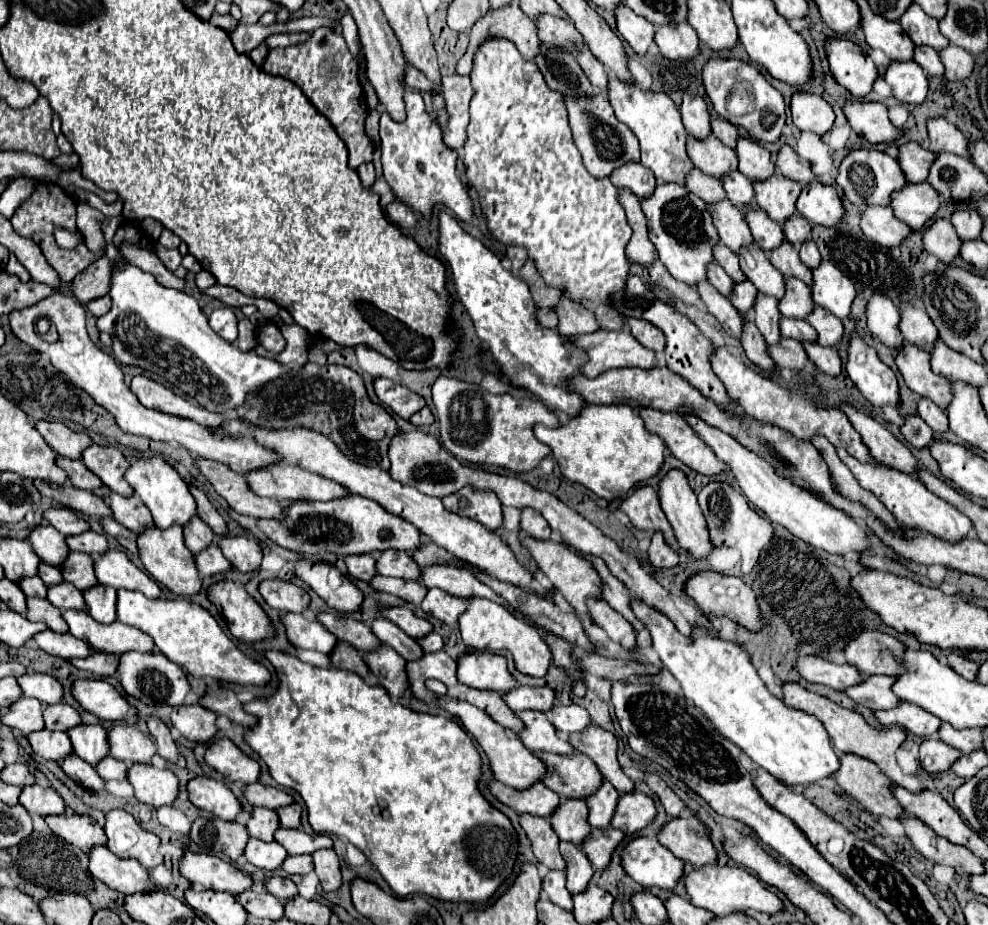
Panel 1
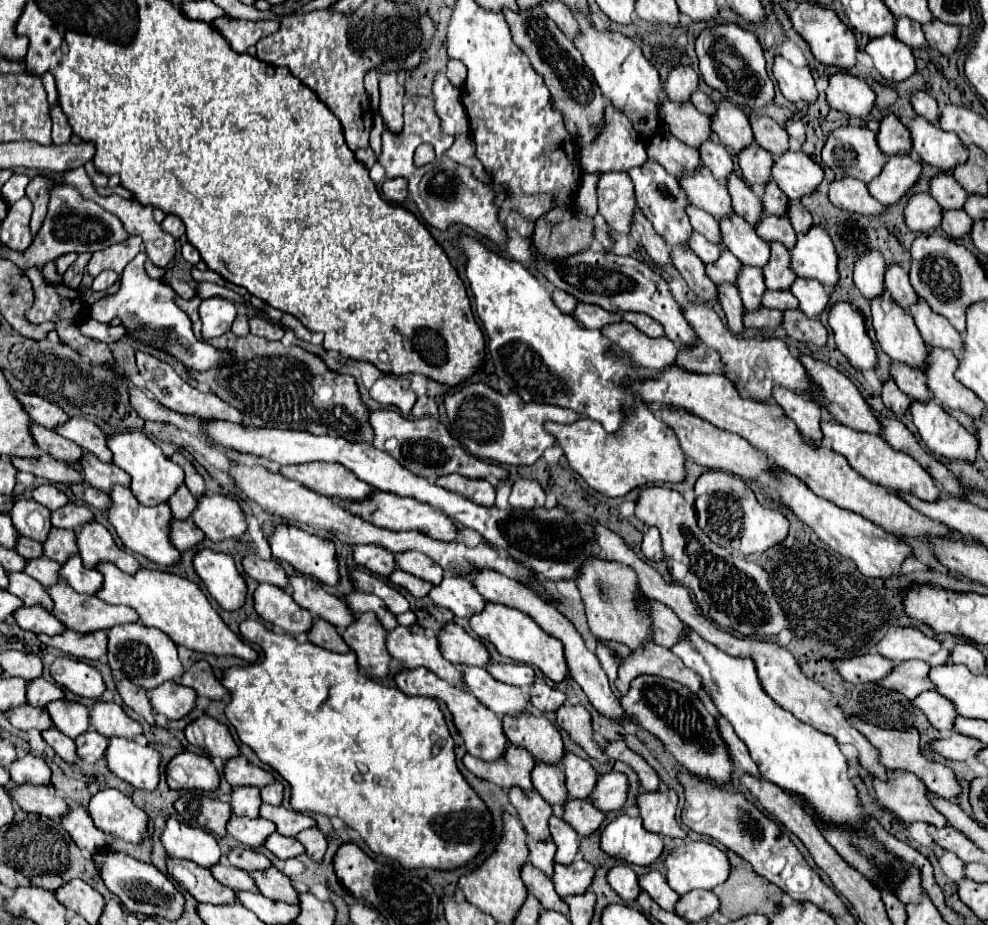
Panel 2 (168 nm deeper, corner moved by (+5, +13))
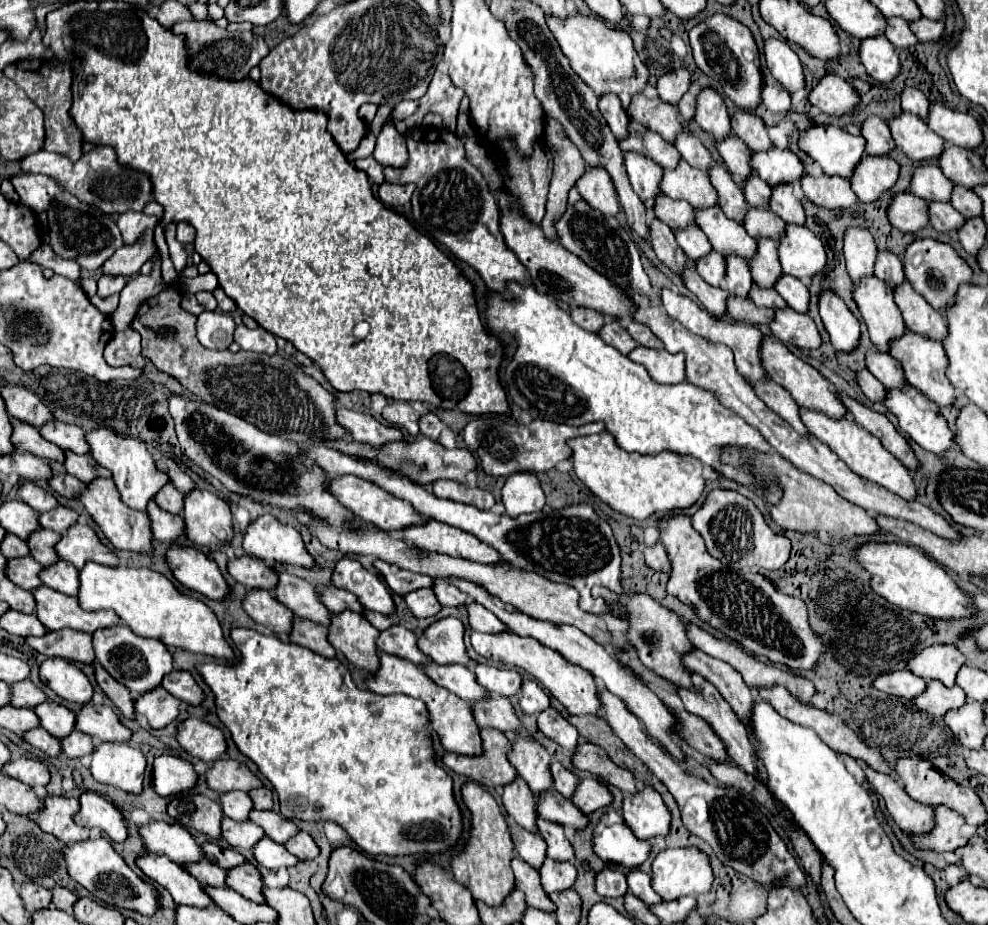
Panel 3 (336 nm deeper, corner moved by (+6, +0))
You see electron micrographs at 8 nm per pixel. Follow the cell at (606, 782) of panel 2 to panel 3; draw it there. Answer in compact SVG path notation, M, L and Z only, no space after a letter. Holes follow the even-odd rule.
M586 777L578 783L572 799L570 799L584 815L590 815L606 805L612 803L612 795L608 791L606 785L602 785L598 779L594 777Z

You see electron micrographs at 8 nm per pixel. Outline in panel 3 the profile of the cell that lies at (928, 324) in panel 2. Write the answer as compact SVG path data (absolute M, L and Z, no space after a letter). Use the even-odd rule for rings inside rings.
M908 281L894 287L894 301L900 307L904 323L910 331L928 335L934 341L944 339L948 331L944 315L936 311L920 293L916 293Z

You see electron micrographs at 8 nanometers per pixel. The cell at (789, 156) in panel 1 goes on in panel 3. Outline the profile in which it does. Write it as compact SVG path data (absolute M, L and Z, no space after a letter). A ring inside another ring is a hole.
M734 111L730 117L730 125L732 133L738 135L752 151L766 151L770 147L764 121L752 111Z

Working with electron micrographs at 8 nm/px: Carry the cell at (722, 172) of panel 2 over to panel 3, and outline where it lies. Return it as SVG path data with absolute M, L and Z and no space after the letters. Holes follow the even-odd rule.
M688 129L680 131L674 139L674 147L680 151L682 159L688 161L692 167L698 167L702 171L708 171L712 165L712 157L708 153L708 149L700 143L700 139L696 135L692 135Z

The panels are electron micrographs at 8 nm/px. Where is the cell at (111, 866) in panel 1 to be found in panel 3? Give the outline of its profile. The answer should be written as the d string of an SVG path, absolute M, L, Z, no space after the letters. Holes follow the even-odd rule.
M46 795L44 811L36 815L36 823L42 831L52 833L62 843L74 843L88 837L86 827L78 827L72 815L78 811L78 799L68 799L62 795Z

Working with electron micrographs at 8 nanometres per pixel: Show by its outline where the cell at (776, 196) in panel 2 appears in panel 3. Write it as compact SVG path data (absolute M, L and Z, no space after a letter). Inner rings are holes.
M752 173L744 181L744 197L746 197L746 203L750 203L752 207L768 207L770 185Z

